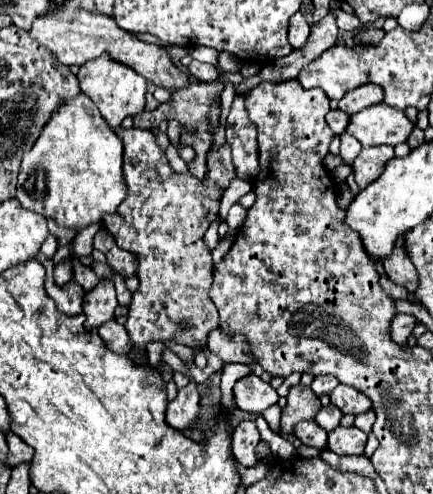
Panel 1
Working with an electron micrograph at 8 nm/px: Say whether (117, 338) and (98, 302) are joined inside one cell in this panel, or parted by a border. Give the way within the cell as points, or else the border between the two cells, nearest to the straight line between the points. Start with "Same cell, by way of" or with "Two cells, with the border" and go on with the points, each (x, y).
Two cells, with the border (97, 331), (103, 324), (106, 324), (107, 322), (110, 322), (114, 319)

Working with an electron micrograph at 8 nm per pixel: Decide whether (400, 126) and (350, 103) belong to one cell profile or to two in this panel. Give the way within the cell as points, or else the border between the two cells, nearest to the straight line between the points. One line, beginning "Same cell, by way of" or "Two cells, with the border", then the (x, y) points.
Two cells, with the border (350, 117), (353, 114), (358, 114), (361, 110), (367, 109), (371, 106), (375, 106), (375, 104), (383, 103)

